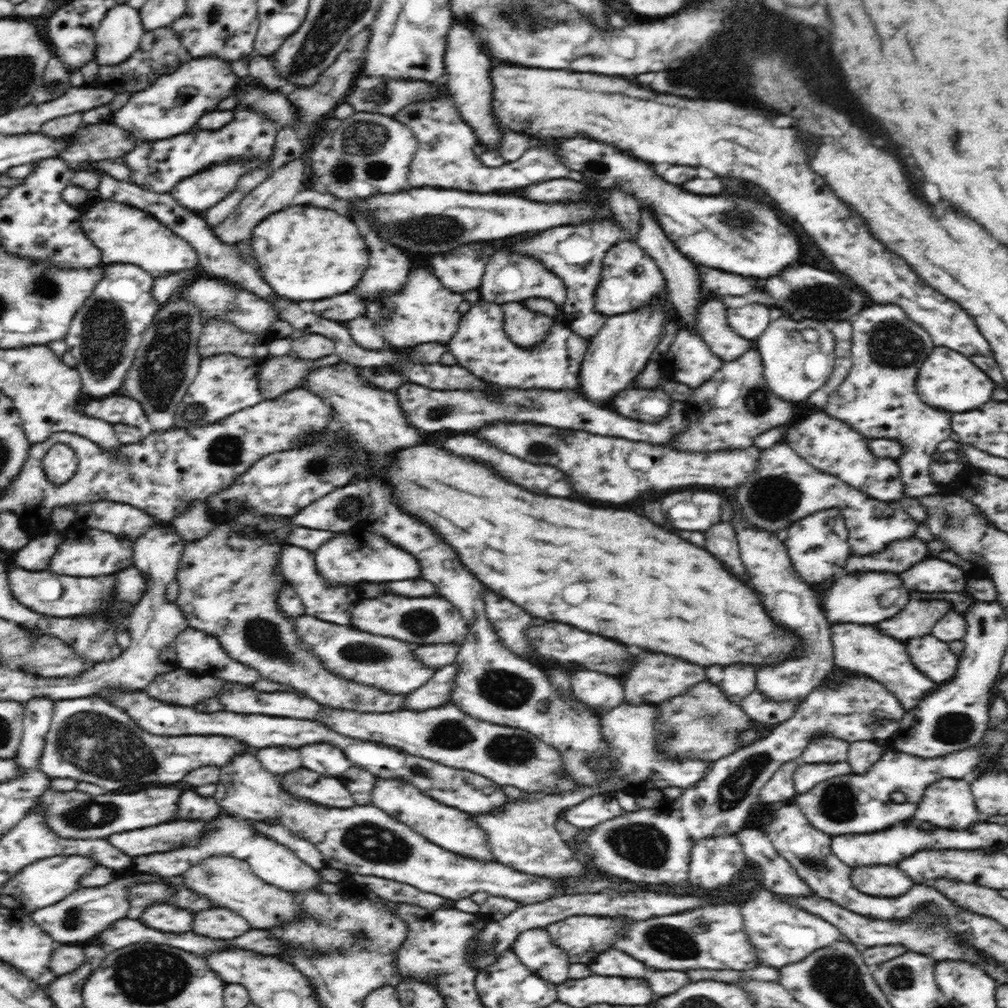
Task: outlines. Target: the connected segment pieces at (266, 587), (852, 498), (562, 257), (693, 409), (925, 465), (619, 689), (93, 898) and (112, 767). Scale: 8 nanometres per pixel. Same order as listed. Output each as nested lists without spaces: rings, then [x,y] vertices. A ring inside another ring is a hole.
[[[238,510],[232,516],[215,525],[209,532],[195,543],[185,544],[184,554],[175,580],[179,593],[175,603],[184,612],[190,628],[203,630],[206,634],[217,638],[229,657],[258,671],[272,682],[280,682],[292,688],[306,692],[312,700],[320,704],[328,704],[332,708],[346,708],[358,712],[394,712],[400,710],[405,701],[404,695],[390,695],[374,687],[364,686],[351,680],[346,680],[326,670],[322,661],[308,652],[298,638],[290,617],[281,610],[277,602],[278,590],[286,581],[280,571],[280,550],[292,543],[288,532],[292,530],[290,520],[271,515],[256,515],[247,510]]]
[[[779,442],[764,449],[759,462],[758,470],[742,486],[736,487],[731,495],[741,512],[741,518],[750,526],[782,535],[796,520],[802,520],[818,510],[838,508],[848,527],[850,554],[858,557],[876,555],[893,544],[894,540],[910,538],[918,530],[918,522],[897,501],[878,501],[836,476],[819,472],[796,455],[786,443]]]
[[[594,220],[586,224],[576,224],[576,226],[554,226],[546,230],[536,231],[530,236],[524,238],[508,239],[510,244],[497,246],[508,246],[511,252],[516,254],[525,254],[537,258],[550,272],[553,272],[566,287],[566,300],[562,308],[565,315],[565,324],[570,330],[573,330],[578,336],[587,340],[591,339],[606,322],[608,316],[596,312],[595,309],[595,292],[598,286],[603,258],[606,252],[614,244],[623,240],[623,231],[615,225],[615,222],[607,220]]]
[[[754,343],[740,358],[726,362],[716,374],[706,380],[704,384],[693,389],[692,394],[684,401],[688,416],[688,428],[682,434],[674,436],[672,448],[676,451],[692,453],[717,452],[717,451],[742,451],[752,447],[754,440],[759,435],[772,428],[782,427],[786,422],[790,424],[794,416],[794,403],[778,398],[768,387],[763,377],[763,362]]]
[[[871,304],[858,312],[858,319],[851,323],[852,368],[844,382],[830,394],[826,402],[827,416],[848,424],[854,431],[868,439],[889,439],[902,443],[904,454],[897,459],[904,495],[921,497],[936,495],[940,484],[932,483],[930,465],[938,444],[950,440],[953,413],[934,409],[924,404],[917,395],[916,379],[920,367],[935,347],[927,330],[910,320],[897,304]]]
[[[576,672],[570,678],[573,694],[590,708],[614,708],[625,702],[623,683],[600,672]]]
[[[134,872],[122,874],[115,877],[112,882],[108,882],[106,886],[99,888],[79,888],[75,892],[66,896],[64,900],[51,906],[31,912],[29,915],[42,930],[52,936],[52,940],[62,942],[62,944],[72,944],[72,942],[84,942],[94,938],[98,932],[102,932],[104,928],[108,928],[112,922],[126,918],[126,912],[130,908],[128,901],[128,892],[130,888],[134,888],[133,884],[140,882],[156,882],[162,881],[172,883],[175,886],[182,886],[183,874],[180,876],[161,877],[154,874],[134,874]]]
[[[93,695],[87,698],[56,701],[53,704],[53,717],[50,728],[44,738],[44,752],[40,754],[40,760],[38,761],[40,761],[40,770],[50,778],[73,778],[80,782],[97,784],[107,792],[112,792],[118,790],[118,788],[124,788],[124,786],[134,786],[134,784],[164,784],[164,786],[168,786],[168,784],[178,784],[178,782],[184,780],[184,776],[186,776],[188,772],[192,772],[192,770],[196,770],[196,768],[200,768],[200,766],[222,766],[222,764],[230,762],[232,756],[242,754],[242,752],[256,754],[254,748],[246,748],[244,744],[240,744],[240,742],[236,742],[236,740],[230,740],[230,738],[226,738],[226,736],[156,736],[150,734],[148,731],[136,725],[134,719],[131,719],[130,716],[128,716],[128,713],[122,710],[122,708],[118,708],[116,705],[108,703],[108,701],[101,698],[101,696]]]

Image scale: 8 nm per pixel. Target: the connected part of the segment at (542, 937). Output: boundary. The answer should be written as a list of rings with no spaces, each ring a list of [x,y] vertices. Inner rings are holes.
[[[538,928],[522,932],[511,948],[522,964],[544,980],[558,985],[568,980],[570,962],[566,962],[566,954],[560,948],[554,948],[546,930]]]

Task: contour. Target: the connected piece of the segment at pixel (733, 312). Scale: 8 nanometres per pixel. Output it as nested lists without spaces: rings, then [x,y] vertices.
[[[751,303],[727,310],[728,326],[742,338],[754,342],[769,325],[770,309],[762,303]]]

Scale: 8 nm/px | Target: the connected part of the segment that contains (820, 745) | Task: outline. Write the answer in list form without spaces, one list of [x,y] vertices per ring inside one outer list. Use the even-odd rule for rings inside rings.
[[[820,734],[820,736],[814,736],[810,740],[810,744],[802,752],[799,761],[808,764],[836,764],[836,762],[844,762],[848,758],[848,746],[850,746],[850,743],[845,740],[840,740],[827,734]]]

